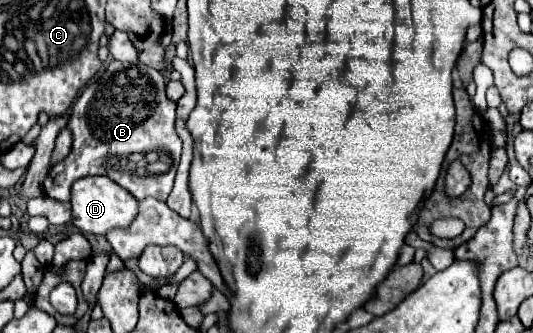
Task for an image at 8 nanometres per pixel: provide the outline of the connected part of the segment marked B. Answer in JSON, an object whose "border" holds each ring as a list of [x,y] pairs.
{"border":[[[111,61],[107,71],[79,95],[67,129],[73,133],[71,153],[49,171],[45,195],[57,201],[71,199],[71,185],[87,175],[107,175],[137,197],[165,201],[173,187],[181,155],[181,139],[175,133],[175,103],[165,95],[161,71],[143,63],[129,65]]]}

